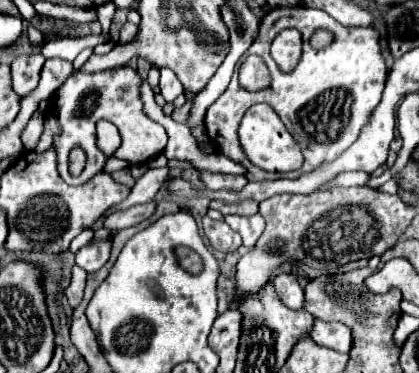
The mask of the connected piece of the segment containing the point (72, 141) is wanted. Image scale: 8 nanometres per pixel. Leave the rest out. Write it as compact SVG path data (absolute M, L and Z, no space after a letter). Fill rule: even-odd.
M120 66L114 70L104 70L98 74L86 74L86 72L78 72L74 76L70 76L52 96L52 108L56 112L56 118L60 122L62 134L54 136L54 148L56 148L56 156L58 156L58 172L62 176L62 180L70 186L80 186L86 184L94 174L98 174L100 170L104 170L104 164L108 160L106 154L102 154L96 146L96 122L98 120L110 120L114 124L118 124L120 136L122 136L122 144L120 148L114 152L116 158L128 160L132 164L142 164L146 160L150 160L152 156L160 154L166 146L166 132L164 128L154 122L152 118L146 116L144 108L142 108L142 100L140 100L140 74L130 68L130 66ZM74 146L82 146L86 150L88 162L86 168L80 176L70 176L68 174L68 152Z

